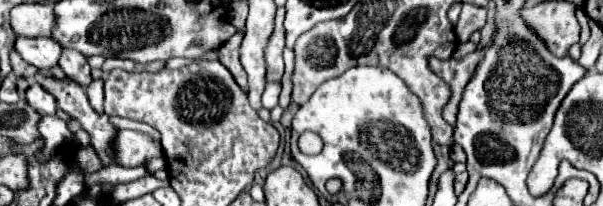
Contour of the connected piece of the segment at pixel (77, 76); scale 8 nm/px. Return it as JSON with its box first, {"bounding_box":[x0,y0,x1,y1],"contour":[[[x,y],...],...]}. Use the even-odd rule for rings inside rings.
{"bounding_box":[58,48,92,86],"contour":[[[64,48],[62,54],[60,54],[58,64],[78,84],[82,84],[82,86],[90,84],[90,80],[92,80],[92,76],[90,76],[90,64],[88,64],[88,58],[82,56],[80,52],[76,52],[72,48]]]}

